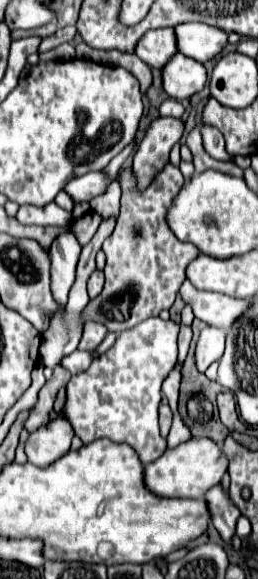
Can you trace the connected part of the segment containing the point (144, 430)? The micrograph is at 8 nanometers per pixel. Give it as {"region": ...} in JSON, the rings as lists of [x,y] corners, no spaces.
{"region":[[[151,317],[123,331],[113,347],[95,359],[85,373],[71,377],[63,413],[85,445],[101,437],[127,443],[137,451],[141,463],[151,463],[163,455],[167,441],[159,435],[157,407],[161,403],[161,383],[175,367],[177,333],[177,321]]]}

